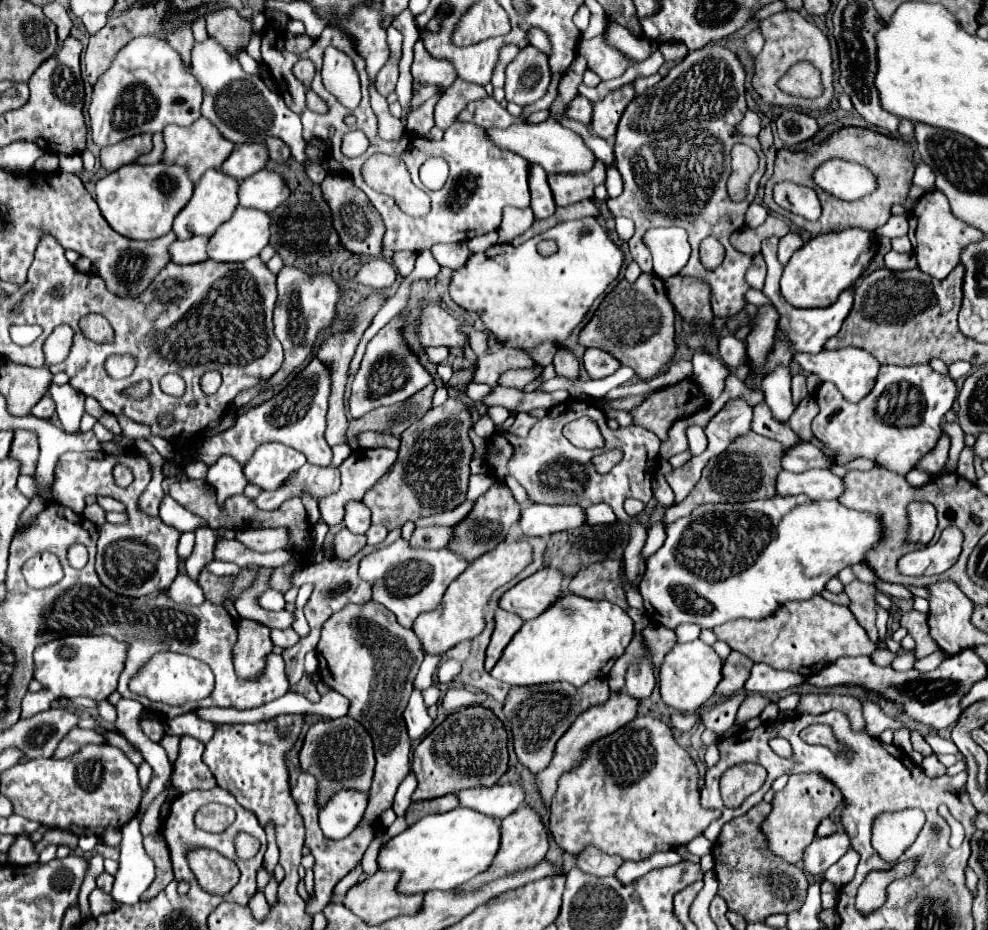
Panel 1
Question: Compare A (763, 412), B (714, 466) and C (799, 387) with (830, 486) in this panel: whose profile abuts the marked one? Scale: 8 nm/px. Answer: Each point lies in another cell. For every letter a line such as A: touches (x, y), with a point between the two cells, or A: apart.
A: apart
B: touches (775, 481)
C: apart

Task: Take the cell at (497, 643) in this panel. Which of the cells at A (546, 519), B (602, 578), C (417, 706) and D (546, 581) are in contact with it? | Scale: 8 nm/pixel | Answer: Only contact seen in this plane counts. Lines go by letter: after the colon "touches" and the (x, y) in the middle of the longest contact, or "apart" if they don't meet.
A: apart
B: apart
C: apart
D: touches (511, 612)

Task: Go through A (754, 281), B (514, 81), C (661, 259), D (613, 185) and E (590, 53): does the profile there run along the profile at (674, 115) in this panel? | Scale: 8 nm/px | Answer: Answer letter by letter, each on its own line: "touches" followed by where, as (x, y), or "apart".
A: touches (746, 272)
B: apart
C: touches (675, 226)
D: touches (622, 182)
E: apart

